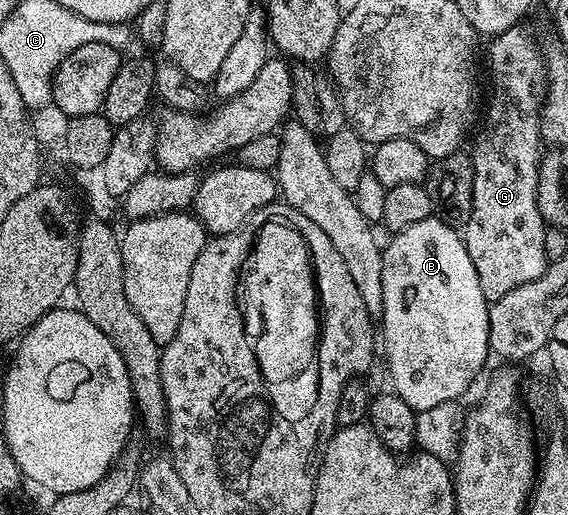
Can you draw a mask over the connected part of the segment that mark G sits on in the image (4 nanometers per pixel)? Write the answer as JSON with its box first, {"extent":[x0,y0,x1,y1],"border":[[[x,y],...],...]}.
{"extent":[462,24,549,304],"border":[[[517,24],[510,27],[506,32],[495,35],[488,46],[488,66],[492,69],[492,99],[488,102],[488,115],[484,118],[484,127],[477,129],[476,143],[470,147],[472,163],[474,164],[474,204],[468,217],[463,223],[462,237],[466,252],[470,252],[470,261],[474,263],[474,272],[478,272],[478,284],[482,284],[482,296],[489,304],[502,300],[506,292],[514,292],[522,284],[530,284],[530,280],[538,280],[538,276],[544,274],[544,269],[549,264],[546,256],[546,223],[542,212],[538,210],[538,184],[542,181],[540,174],[540,150],[542,151],[542,139],[540,137],[540,107],[542,105],[542,83],[546,78],[546,54],[536,43],[536,38],[524,27],[524,24]]]}

